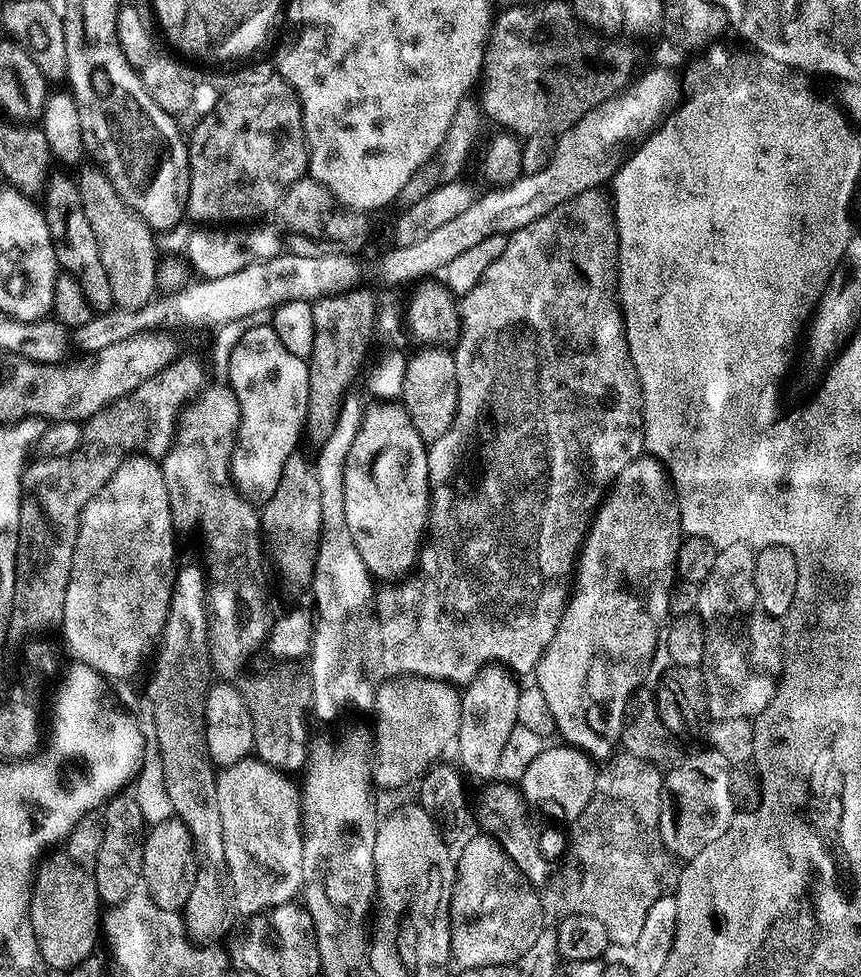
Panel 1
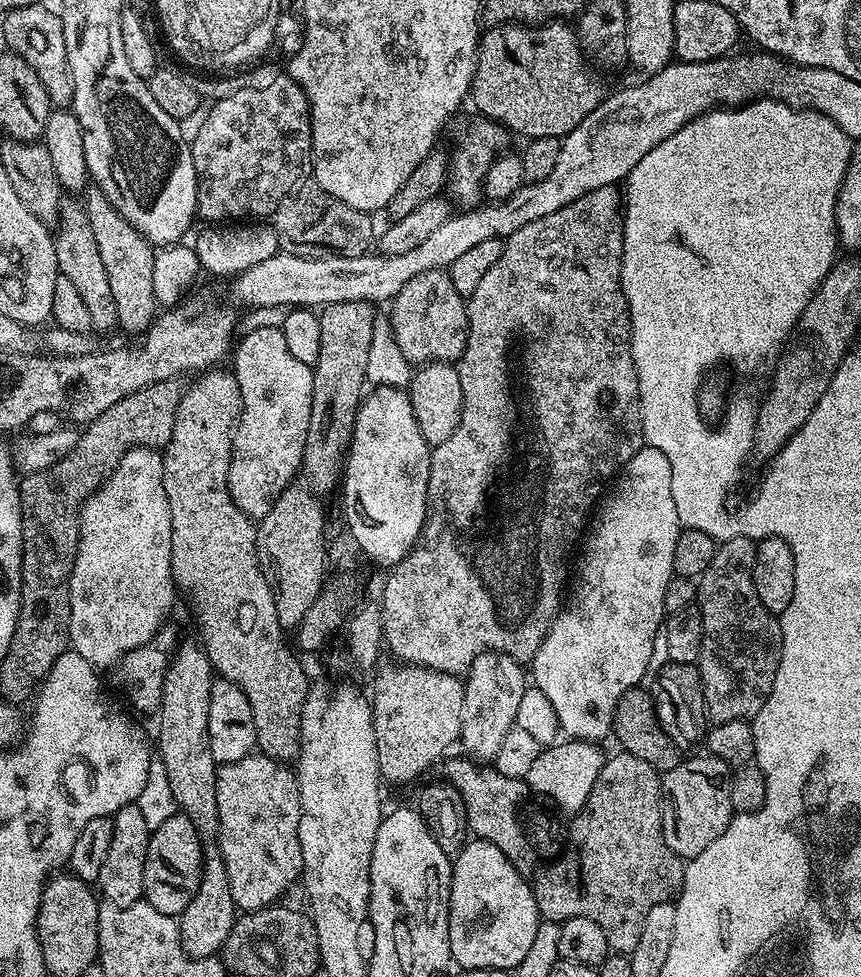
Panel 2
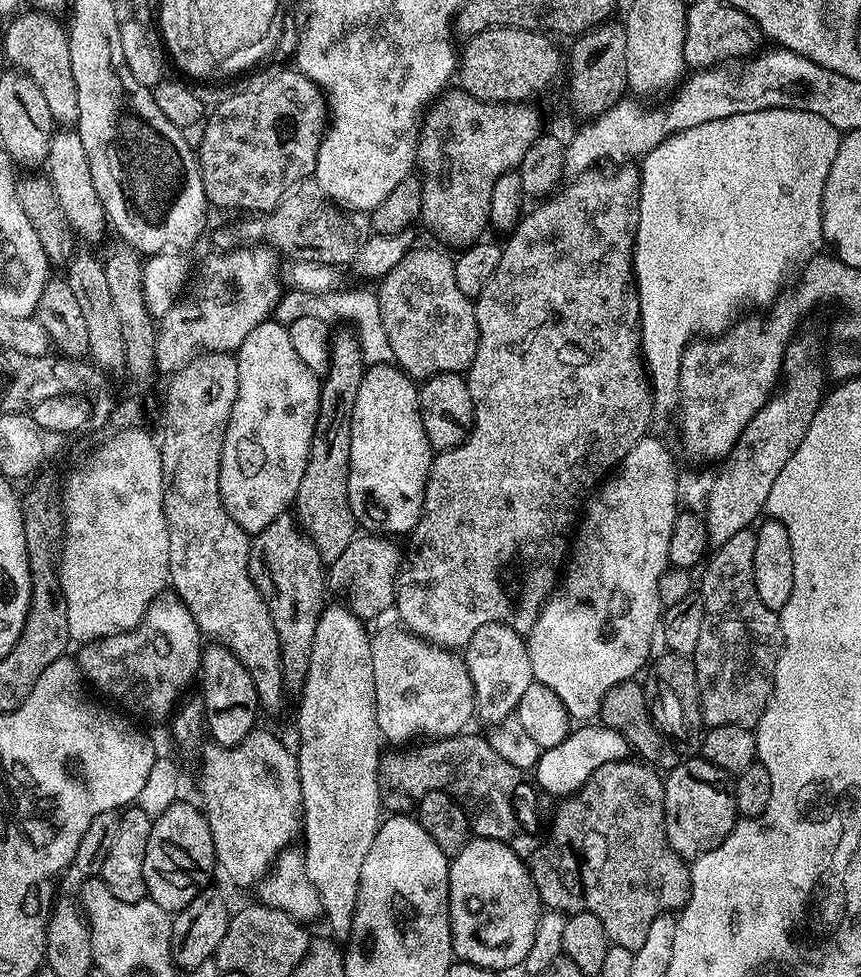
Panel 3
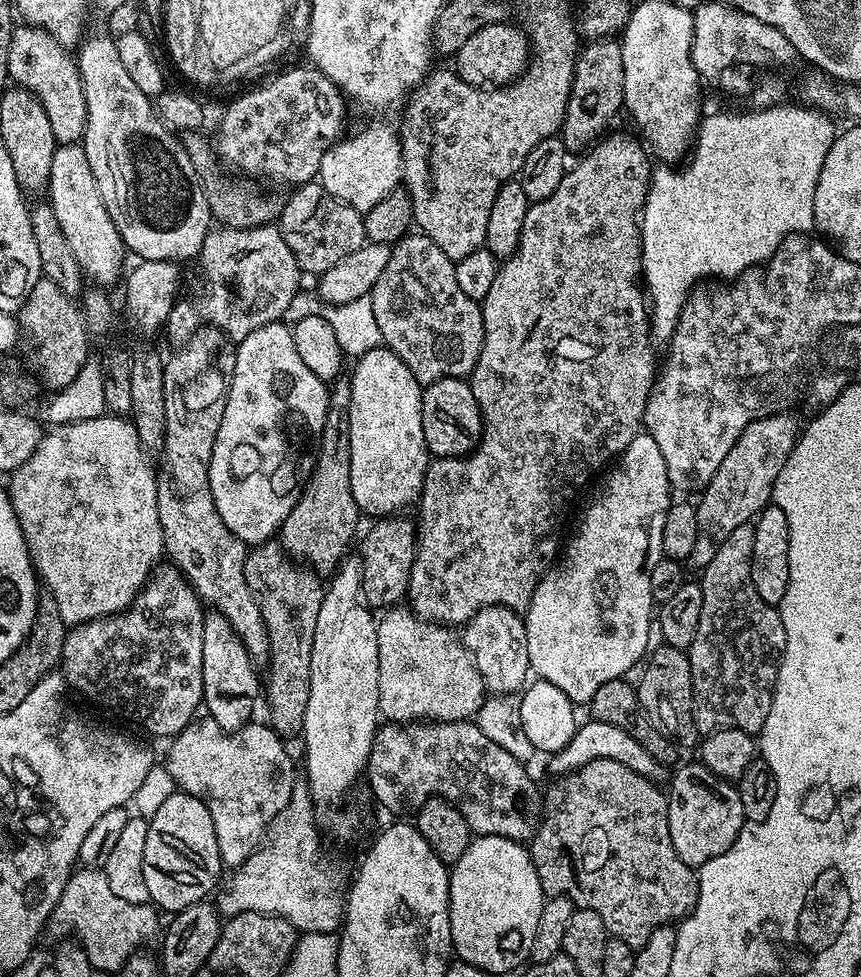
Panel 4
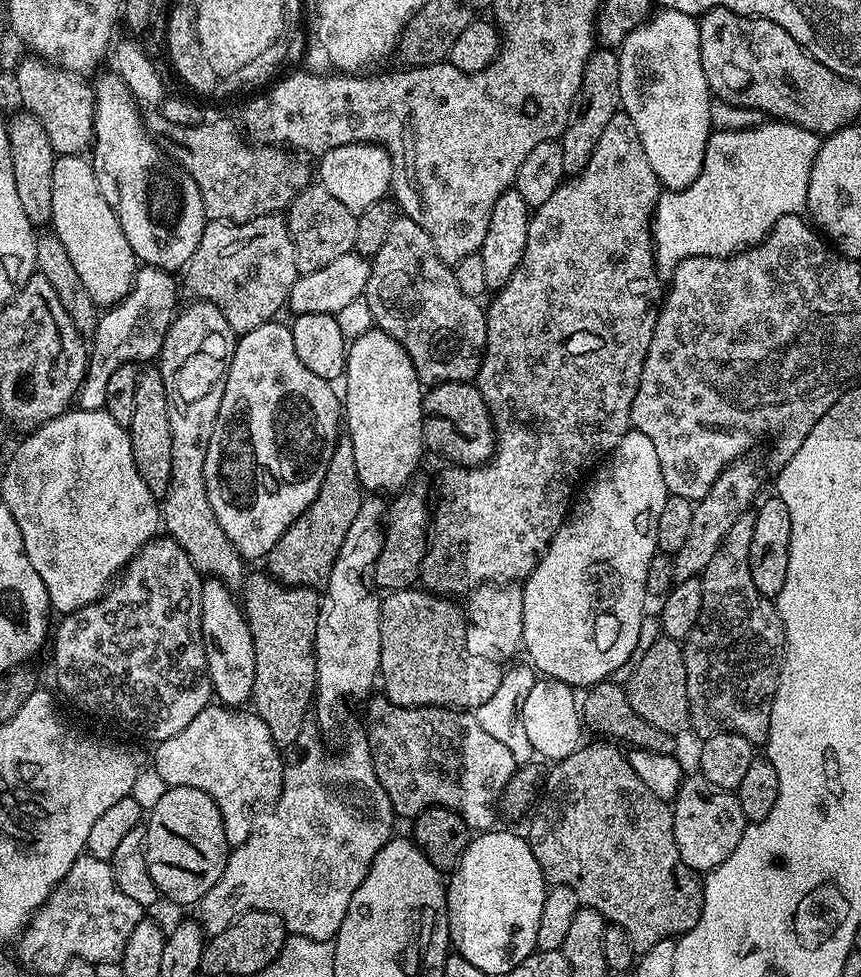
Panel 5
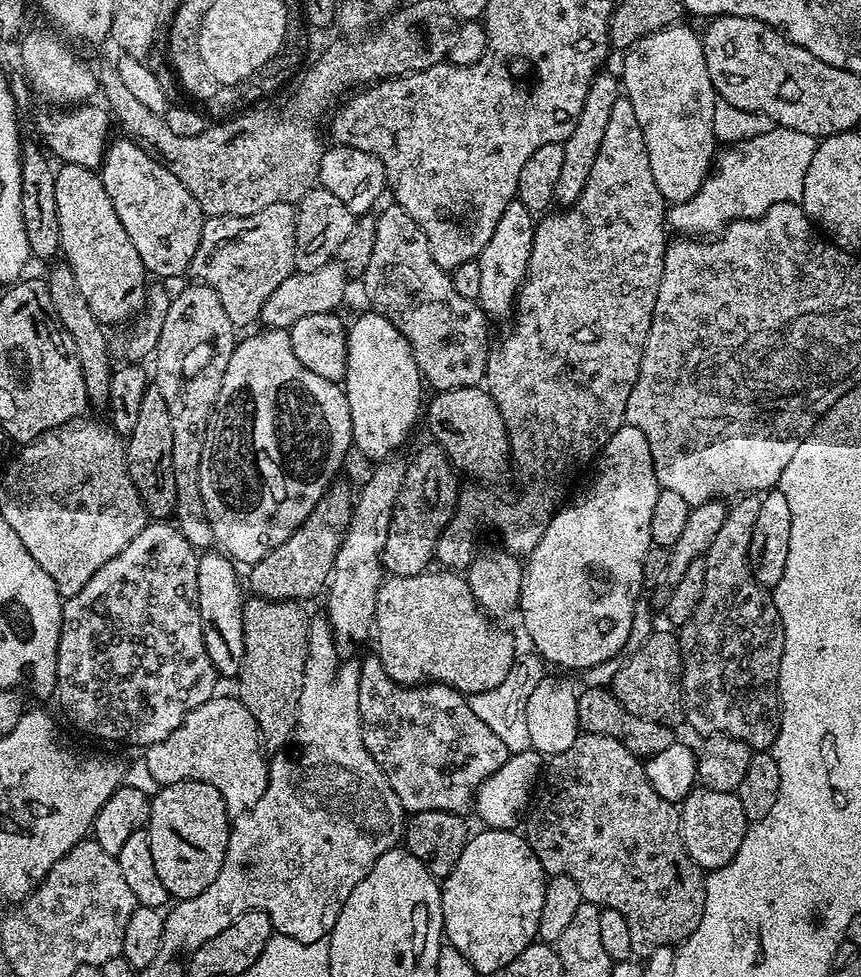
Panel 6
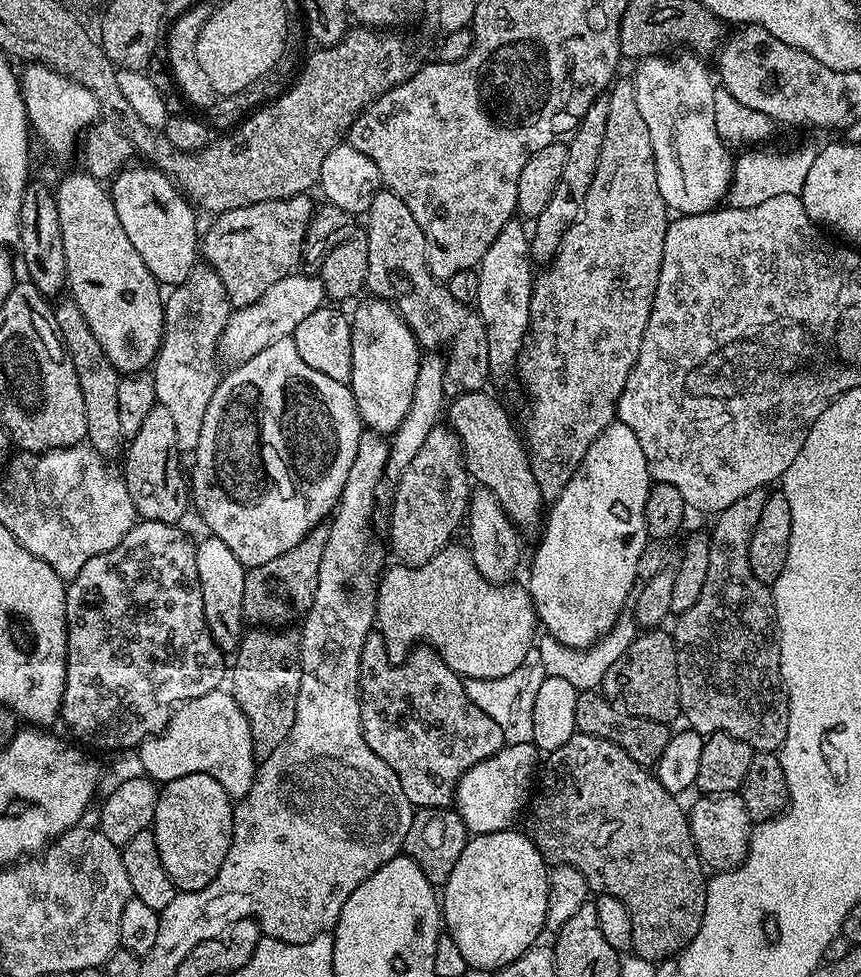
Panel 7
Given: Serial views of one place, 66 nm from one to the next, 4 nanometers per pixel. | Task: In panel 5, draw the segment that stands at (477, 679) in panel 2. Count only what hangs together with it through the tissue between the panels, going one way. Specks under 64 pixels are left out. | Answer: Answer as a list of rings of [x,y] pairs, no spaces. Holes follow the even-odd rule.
[[[515,583],[486,584],[473,589],[467,597],[465,649],[479,659],[505,662],[521,649],[524,636],[522,626],[523,589]]]

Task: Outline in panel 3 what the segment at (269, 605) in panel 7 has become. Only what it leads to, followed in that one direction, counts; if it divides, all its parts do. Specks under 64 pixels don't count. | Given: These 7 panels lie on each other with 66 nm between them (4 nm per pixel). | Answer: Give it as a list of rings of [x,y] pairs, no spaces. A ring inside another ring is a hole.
[[[348,326],[341,328],[344,328],[341,332],[333,331],[330,336],[330,366],[320,385],[320,405],[310,458],[294,501],[294,515],[300,527],[316,543],[320,559],[325,562],[337,560],[358,532],[356,519],[350,510],[348,467],[354,402],[358,402],[358,386],[364,377],[366,365],[355,331]]]

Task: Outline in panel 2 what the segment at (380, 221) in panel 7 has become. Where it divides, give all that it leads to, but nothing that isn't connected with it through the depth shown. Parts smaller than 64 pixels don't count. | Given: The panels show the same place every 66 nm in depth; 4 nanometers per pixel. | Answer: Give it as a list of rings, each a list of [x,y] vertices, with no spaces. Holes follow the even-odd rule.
[[[445,269],[422,271],[410,278],[391,300],[389,308],[395,342],[412,366],[459,361],[467,348],[468,309],[465,297],[458,294]]]

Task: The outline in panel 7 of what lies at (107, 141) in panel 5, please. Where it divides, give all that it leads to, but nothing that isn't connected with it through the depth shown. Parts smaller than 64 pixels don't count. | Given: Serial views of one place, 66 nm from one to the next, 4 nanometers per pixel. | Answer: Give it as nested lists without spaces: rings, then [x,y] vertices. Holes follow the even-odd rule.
[[[155,166],[132,167],[121,168],[110,184],[114,210],[118,210],[118,222],[122,222],[122,230],[126,230],[126,238],[134,242],[134,250],[142,254],[142,262],[146,262],[150,274],[154,274],[157,282],[164,286],[182,284],[198,263],[197,209],[190,203],[188,196],[176,186],[172,177],[160,171],[159,168]]]

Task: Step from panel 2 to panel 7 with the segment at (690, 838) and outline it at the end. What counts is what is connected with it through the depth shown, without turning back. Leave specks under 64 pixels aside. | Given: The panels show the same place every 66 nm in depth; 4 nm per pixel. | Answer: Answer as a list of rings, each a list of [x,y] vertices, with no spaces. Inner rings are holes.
[[[704,794],[690,804],[688,825],[696,853],[709,869],[716,872],[728,872],[743,864],[748,856],[748,843],[752,837],[754,821],[744,805],[740,794]]]

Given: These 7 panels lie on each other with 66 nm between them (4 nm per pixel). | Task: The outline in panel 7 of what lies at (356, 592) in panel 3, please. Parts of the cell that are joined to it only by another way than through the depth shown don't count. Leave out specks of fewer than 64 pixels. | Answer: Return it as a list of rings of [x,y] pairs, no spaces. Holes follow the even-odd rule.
[[[447,426],[430,430],[426,442],[414,454],[410,466],[395,481],[392,517],[388,520],[388,540],[401,565],[420,568],[444,548],[449,547],[456,527],[465,523],[468,514],[470,477],[464,465],[464,451],[456,433]]]

